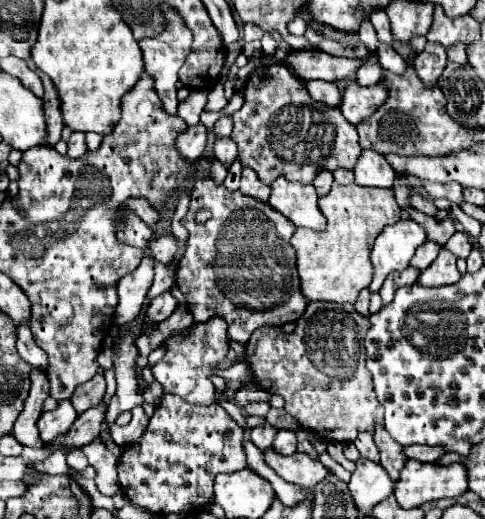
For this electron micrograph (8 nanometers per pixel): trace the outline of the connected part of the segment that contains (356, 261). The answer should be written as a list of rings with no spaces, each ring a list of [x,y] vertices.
[[[356,183],[332,185],[332,191],[318,201],[318,209],[328,219],[324,231],[296,229],[290,243],[296,249],[300,293],[308,301],[354,303],[358,293],[370,285],[370,247],[386,225],[400,221],[400,207],[390,189],[370,189]]]

